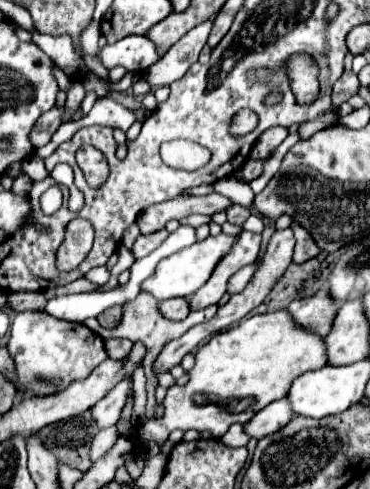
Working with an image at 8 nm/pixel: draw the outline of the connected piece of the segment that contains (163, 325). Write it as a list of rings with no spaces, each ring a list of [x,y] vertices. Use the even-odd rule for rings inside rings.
[[[142,293],[142,295],[138,295],[134,301],[130,301],[130,303],[124,305],[124,317],[122,317],[122,321],[116,329],[104,329],[96,318],[89,318],[84,324],[103,339],[128,338],[132,342],[142,341],[142,343],[146,345],[146,361],[144,361],[146,393],[148,393],[146,417],[150,417],[148,413],[152,413],[152,409],[154,409],[154,403],[156,403],[154,391],[156,391],[156,385],[158,385],[158,381],[156,381],[156,377],[154,377],[154,373],[152,373],[152,361],[154,361],[154,357],[162,351],[164,345],[180,337],[182,333],[186,333],[186,331],[188,331],[190,327],[194,327],[196,323],[204,323],[204,321],[208,321],[208,319],[212,319],[212,317],[216,315],[216,311],[218,311],[218,305],[208,305],[208,307],[202,309],[202,311],[192,311],[192,313],[190,313],[186,319],[182,319],[182,321],[168,321],[168,319],[164,319],[164,317],[160,315],[160,311],[158,311],[158,301],[154,301],[152,297],[148,297],[148,293],[146,293],[146,295]]]

